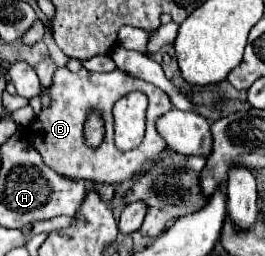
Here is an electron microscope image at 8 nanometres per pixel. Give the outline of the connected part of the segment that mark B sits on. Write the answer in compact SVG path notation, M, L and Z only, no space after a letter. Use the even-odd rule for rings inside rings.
M62 66L62 68L56 68L48 94L50 94L50 104L42 106L40 114L36 114L28 134L38 134L38 136L30 136L32 146L36 146L36 150L52 170L58 170L58 174L64 174L66 178L76 178L92 184L104 184L104 182L118 184L138 176L142 172L142 166L148 160L158 158L166 150L166 142L158 136L154 122L172 108L170 98L166 92L162 92L160 88L140 78L132 78L122 70L90 72L82 68L80 72L70 72L68 68ZM132 90L144 92L150 100L148 112L146 112L146 136L136 150L118 152L114 146L112 106L118 98L122 98ZM90 112L98 112L104 122L104 142L98 148L92 148L84 142L84 122L88 120Z

